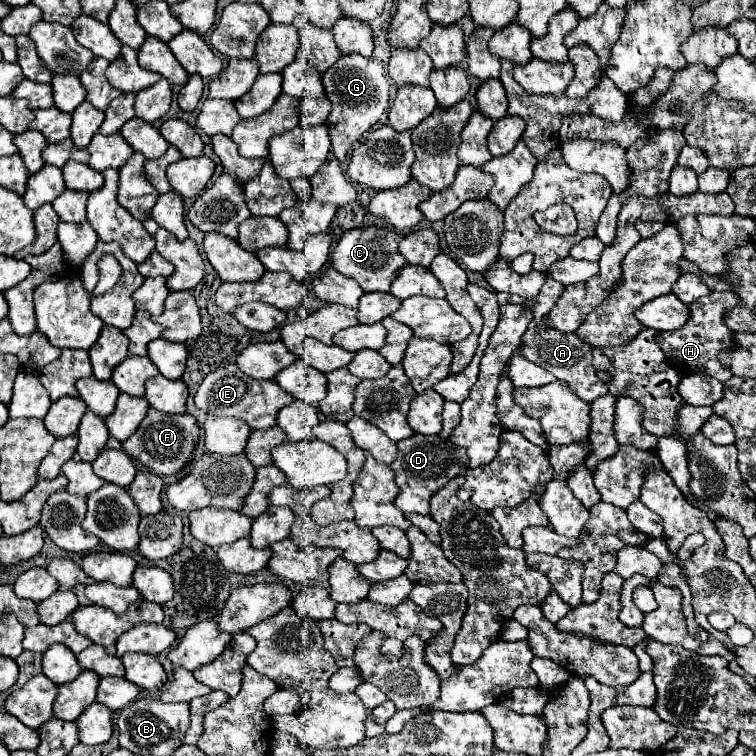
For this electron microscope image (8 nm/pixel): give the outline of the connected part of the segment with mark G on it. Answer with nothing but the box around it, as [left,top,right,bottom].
[322,55,390,161]

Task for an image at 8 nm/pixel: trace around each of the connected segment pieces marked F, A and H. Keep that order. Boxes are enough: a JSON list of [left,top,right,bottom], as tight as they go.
[[122,407,200,475],[522,277,608,403],[656,291,740,381]]

